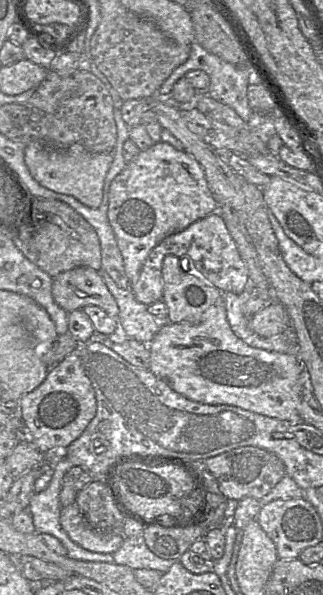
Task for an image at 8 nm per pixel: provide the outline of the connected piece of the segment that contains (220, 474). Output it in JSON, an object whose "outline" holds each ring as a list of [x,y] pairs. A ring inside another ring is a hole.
{"outline":[[[254,446],[229,450],[208,458],[203,463],[217,480],[219,489],[227,500],[240,501],[244,498],[261,500],[286,476],[285,466],[277,455]]]}

